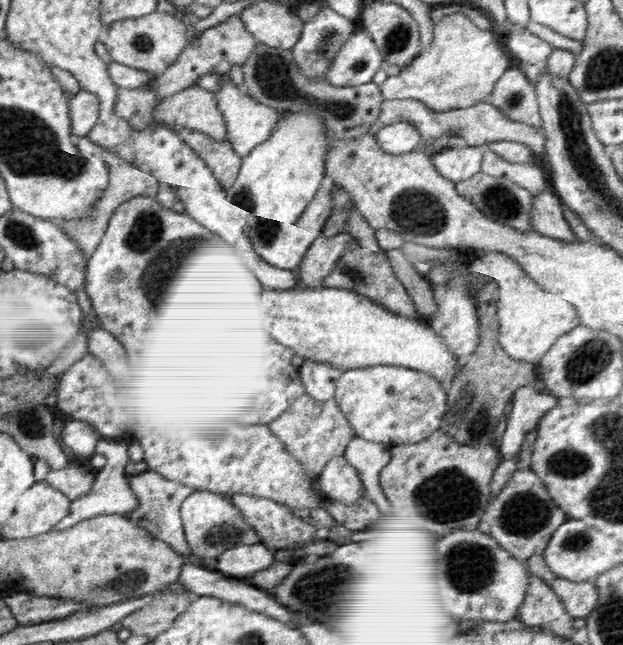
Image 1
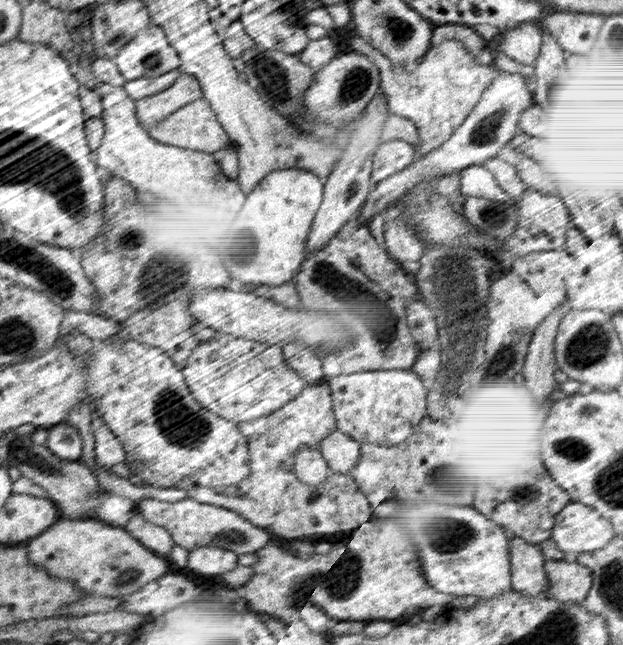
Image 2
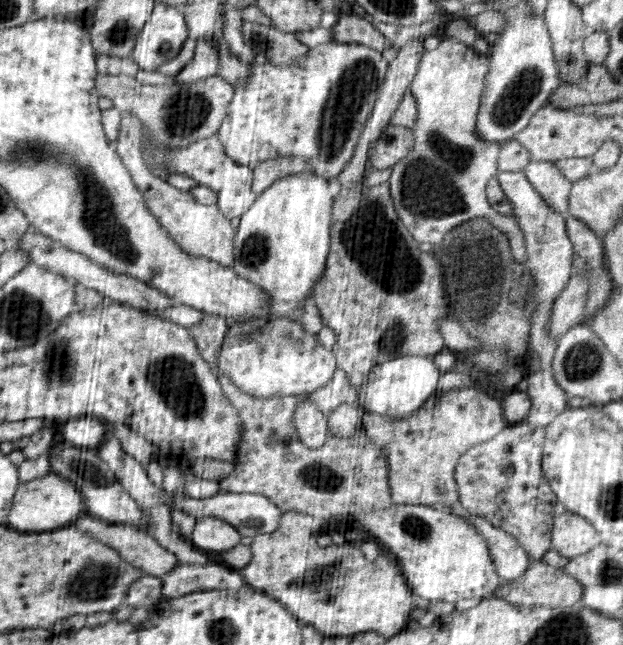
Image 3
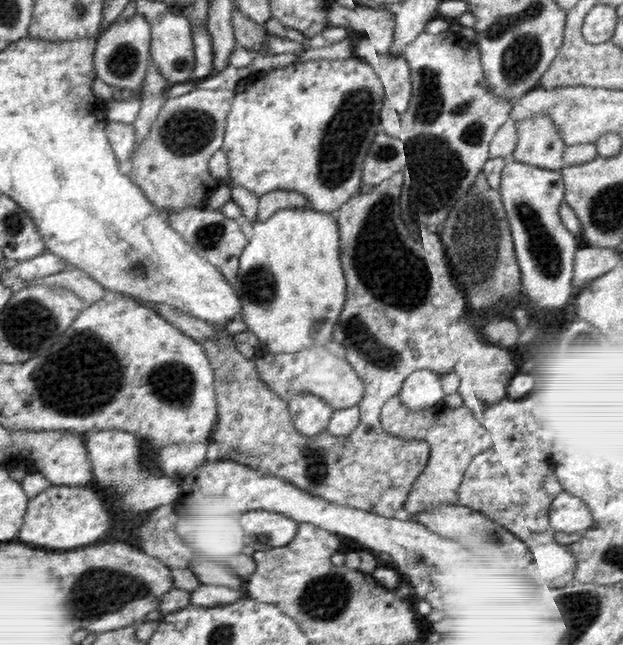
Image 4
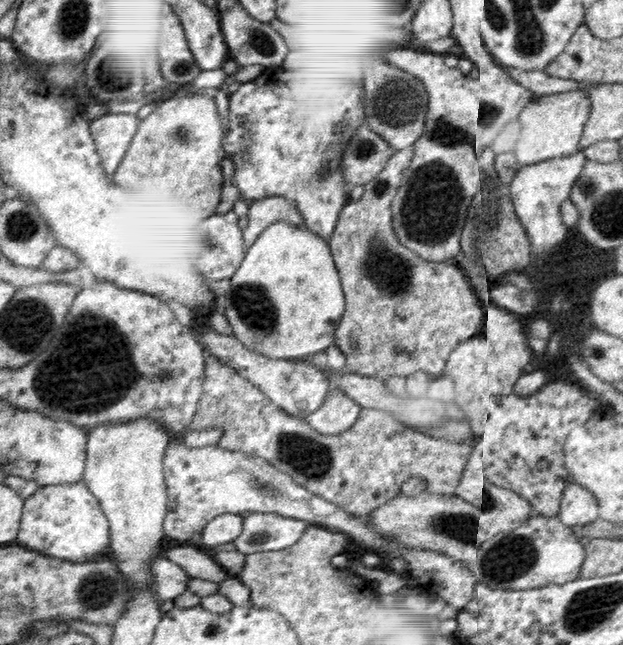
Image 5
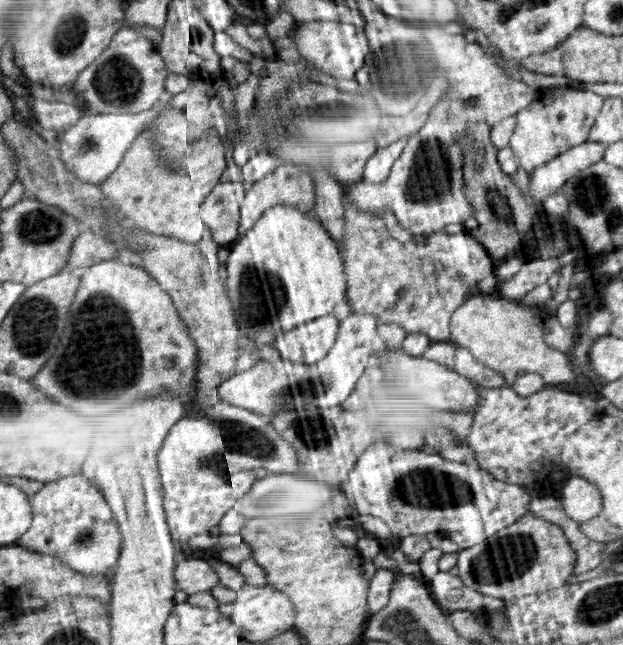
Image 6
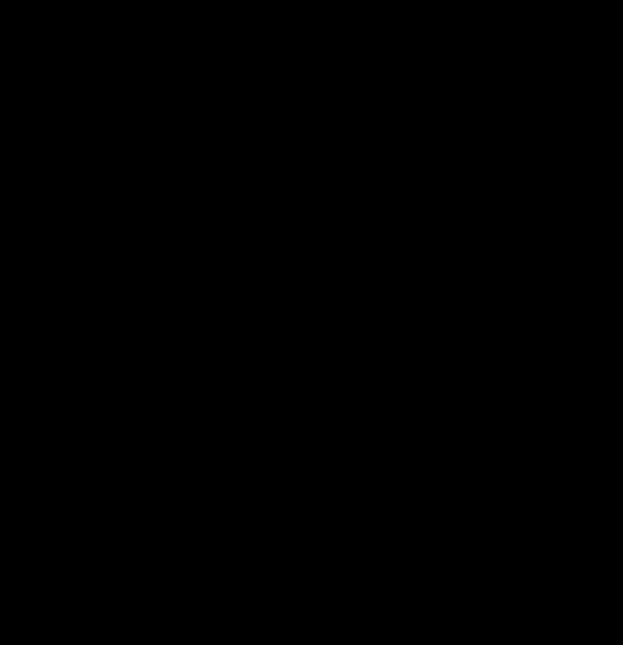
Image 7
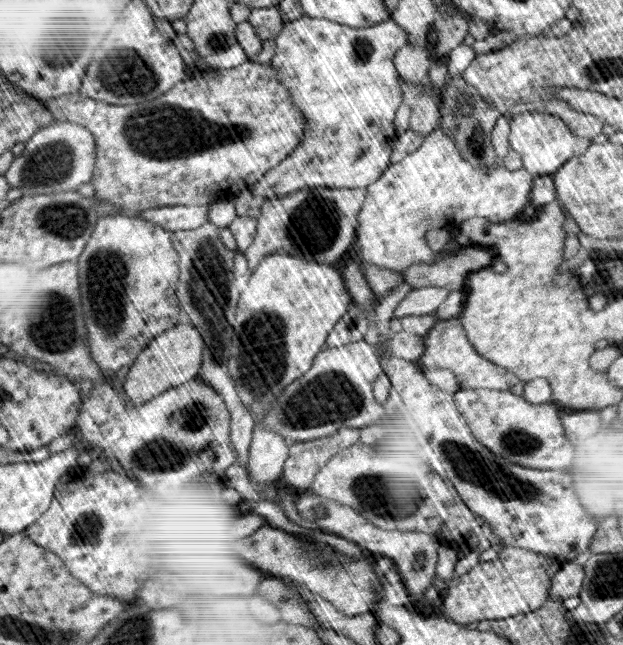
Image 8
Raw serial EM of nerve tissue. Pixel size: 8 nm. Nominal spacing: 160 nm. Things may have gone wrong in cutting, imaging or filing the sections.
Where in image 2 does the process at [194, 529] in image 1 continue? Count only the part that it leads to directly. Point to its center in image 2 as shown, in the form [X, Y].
[191, 525]

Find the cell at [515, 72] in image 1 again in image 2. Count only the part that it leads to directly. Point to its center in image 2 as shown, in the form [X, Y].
[535, 123]

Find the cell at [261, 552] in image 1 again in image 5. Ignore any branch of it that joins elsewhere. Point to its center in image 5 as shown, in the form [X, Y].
[227, 528]

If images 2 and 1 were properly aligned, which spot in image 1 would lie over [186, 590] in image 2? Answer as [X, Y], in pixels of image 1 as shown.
[209, 582]

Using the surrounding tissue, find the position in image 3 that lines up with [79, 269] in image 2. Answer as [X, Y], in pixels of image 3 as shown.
[89, 256]

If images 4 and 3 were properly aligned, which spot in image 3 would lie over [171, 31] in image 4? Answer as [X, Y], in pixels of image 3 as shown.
[165, 15]

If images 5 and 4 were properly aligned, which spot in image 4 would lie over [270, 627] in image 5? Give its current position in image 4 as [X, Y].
[276, 626]

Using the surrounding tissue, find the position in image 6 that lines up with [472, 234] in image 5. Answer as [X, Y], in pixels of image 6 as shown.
[471, 201]

